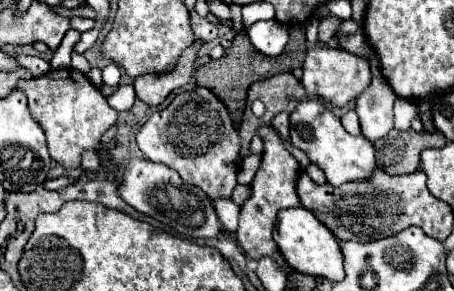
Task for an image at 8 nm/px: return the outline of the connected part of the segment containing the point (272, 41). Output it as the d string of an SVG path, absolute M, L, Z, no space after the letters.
M279 20L255 22L253 26L249 26L247 34L251 38L251 44L265 56L279 56L289 40L287 26Z

